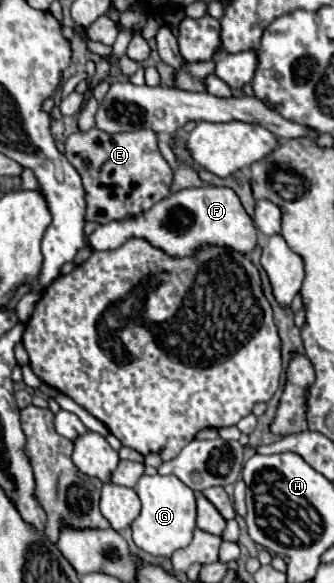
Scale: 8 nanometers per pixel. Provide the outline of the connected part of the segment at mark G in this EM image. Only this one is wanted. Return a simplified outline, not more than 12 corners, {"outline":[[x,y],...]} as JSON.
{"outline":[[143,475],[139,549],[171,557],[191,543],[193,491],[175,475]]}

